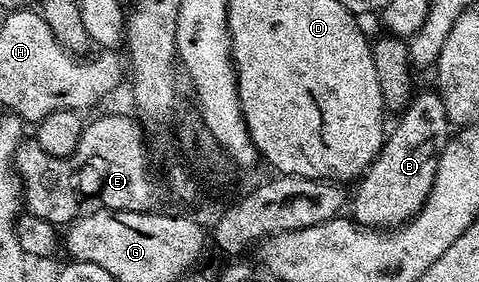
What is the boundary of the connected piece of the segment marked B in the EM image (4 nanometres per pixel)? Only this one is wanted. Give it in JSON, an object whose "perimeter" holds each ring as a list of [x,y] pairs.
{"perimeter":[[[433,89],[415,93],[399,118],[402,119],[395,124],[394,135],[383,141],[382,151],[357,183],[358,191],[355,194],[353,191],[352,218],[360,226],[397,228],[418,214],[428,200],[428,192],[432,192],[438,158],[452,137],[452,125],[442,97]]]}

